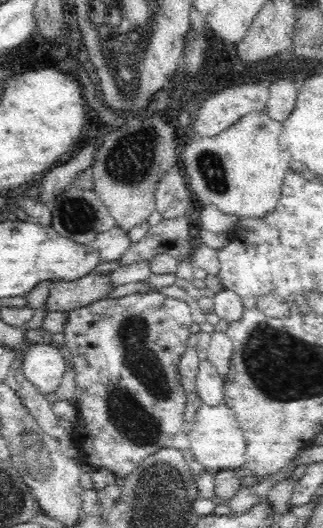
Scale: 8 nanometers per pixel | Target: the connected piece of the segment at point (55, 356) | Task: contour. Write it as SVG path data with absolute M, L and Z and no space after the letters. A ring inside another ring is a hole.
M37 343L29 346L21 367L24 376L45 395L58 390L66 363L55 344Z

